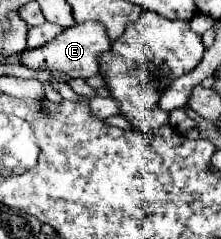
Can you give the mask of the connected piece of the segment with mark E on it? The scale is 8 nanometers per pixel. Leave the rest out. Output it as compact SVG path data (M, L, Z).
M89 21L89 23L81 23L75 25L71 29L65 29L63 33L59 33L59 37L55 37L53 41L49 41L47 45L39 47L39 49L27 49L25 53L19 55L19 61L23 67L31 69L31 71L61 71L69 77L93 77L99 73L99 53L109 51L111 49L111 41L105 33L105 27L97 21Z

